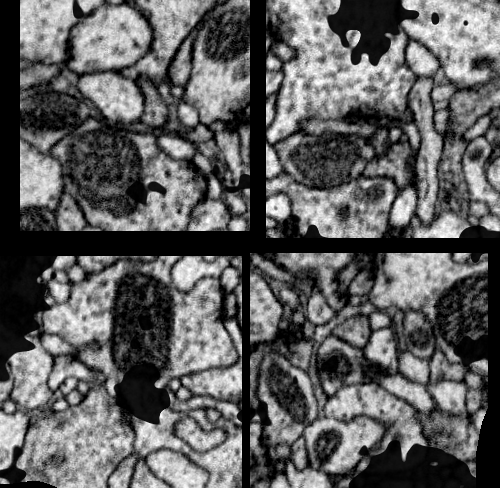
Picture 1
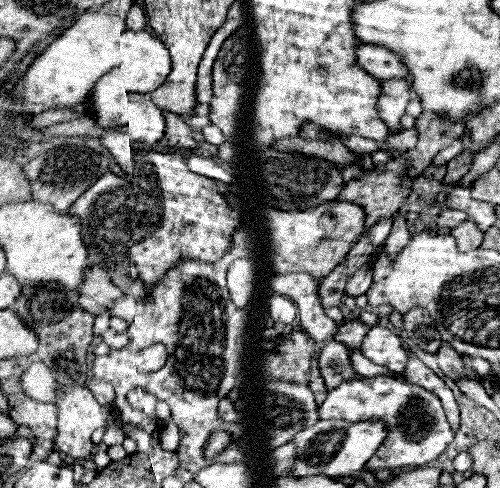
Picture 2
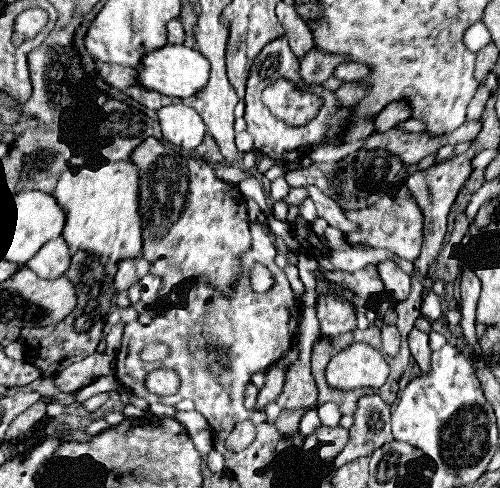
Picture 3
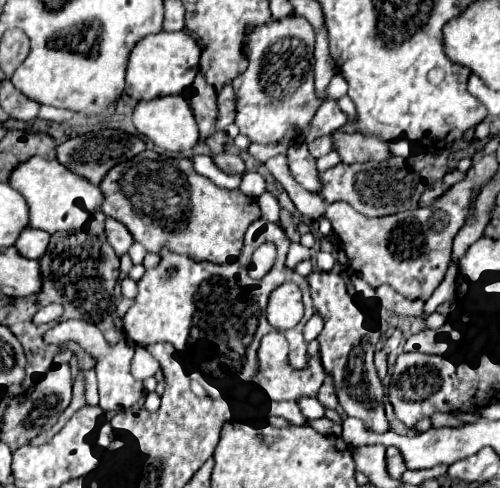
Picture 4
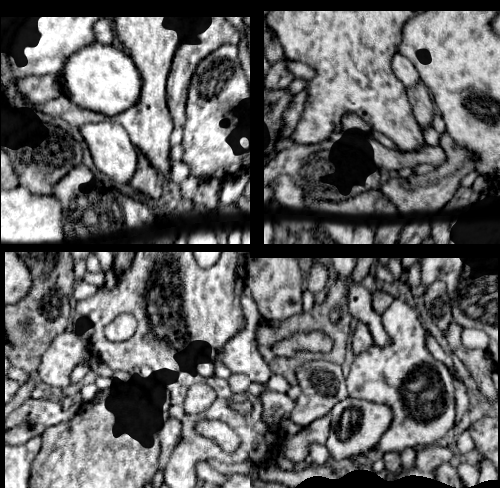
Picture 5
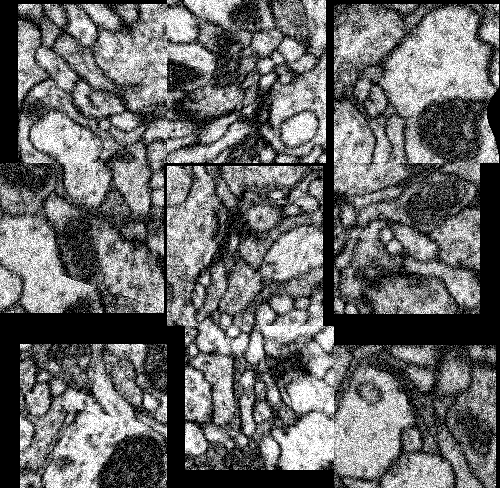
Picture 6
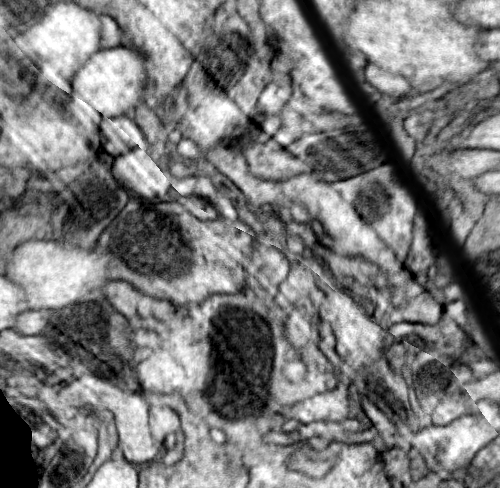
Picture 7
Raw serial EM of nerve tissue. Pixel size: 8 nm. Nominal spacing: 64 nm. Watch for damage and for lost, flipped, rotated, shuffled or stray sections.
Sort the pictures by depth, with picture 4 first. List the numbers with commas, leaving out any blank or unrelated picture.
4, 7, 1, 2, 5, 3, 6

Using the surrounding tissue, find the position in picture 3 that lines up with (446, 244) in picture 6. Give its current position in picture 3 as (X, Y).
(376, 225)

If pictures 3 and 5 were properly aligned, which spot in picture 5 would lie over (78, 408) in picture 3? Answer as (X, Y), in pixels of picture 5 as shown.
(59, 390)

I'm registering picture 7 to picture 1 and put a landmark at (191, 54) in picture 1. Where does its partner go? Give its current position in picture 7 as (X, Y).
(193, 88)

